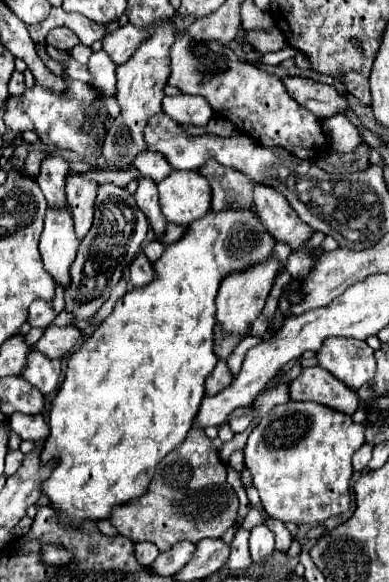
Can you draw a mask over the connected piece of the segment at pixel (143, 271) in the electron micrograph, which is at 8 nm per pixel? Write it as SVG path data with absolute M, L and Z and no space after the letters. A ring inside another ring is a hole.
M139 253L137 259L131 263L131 285L133 287L145 287L153 279L155 279L153 265L149 263L149 259L143 253Z

